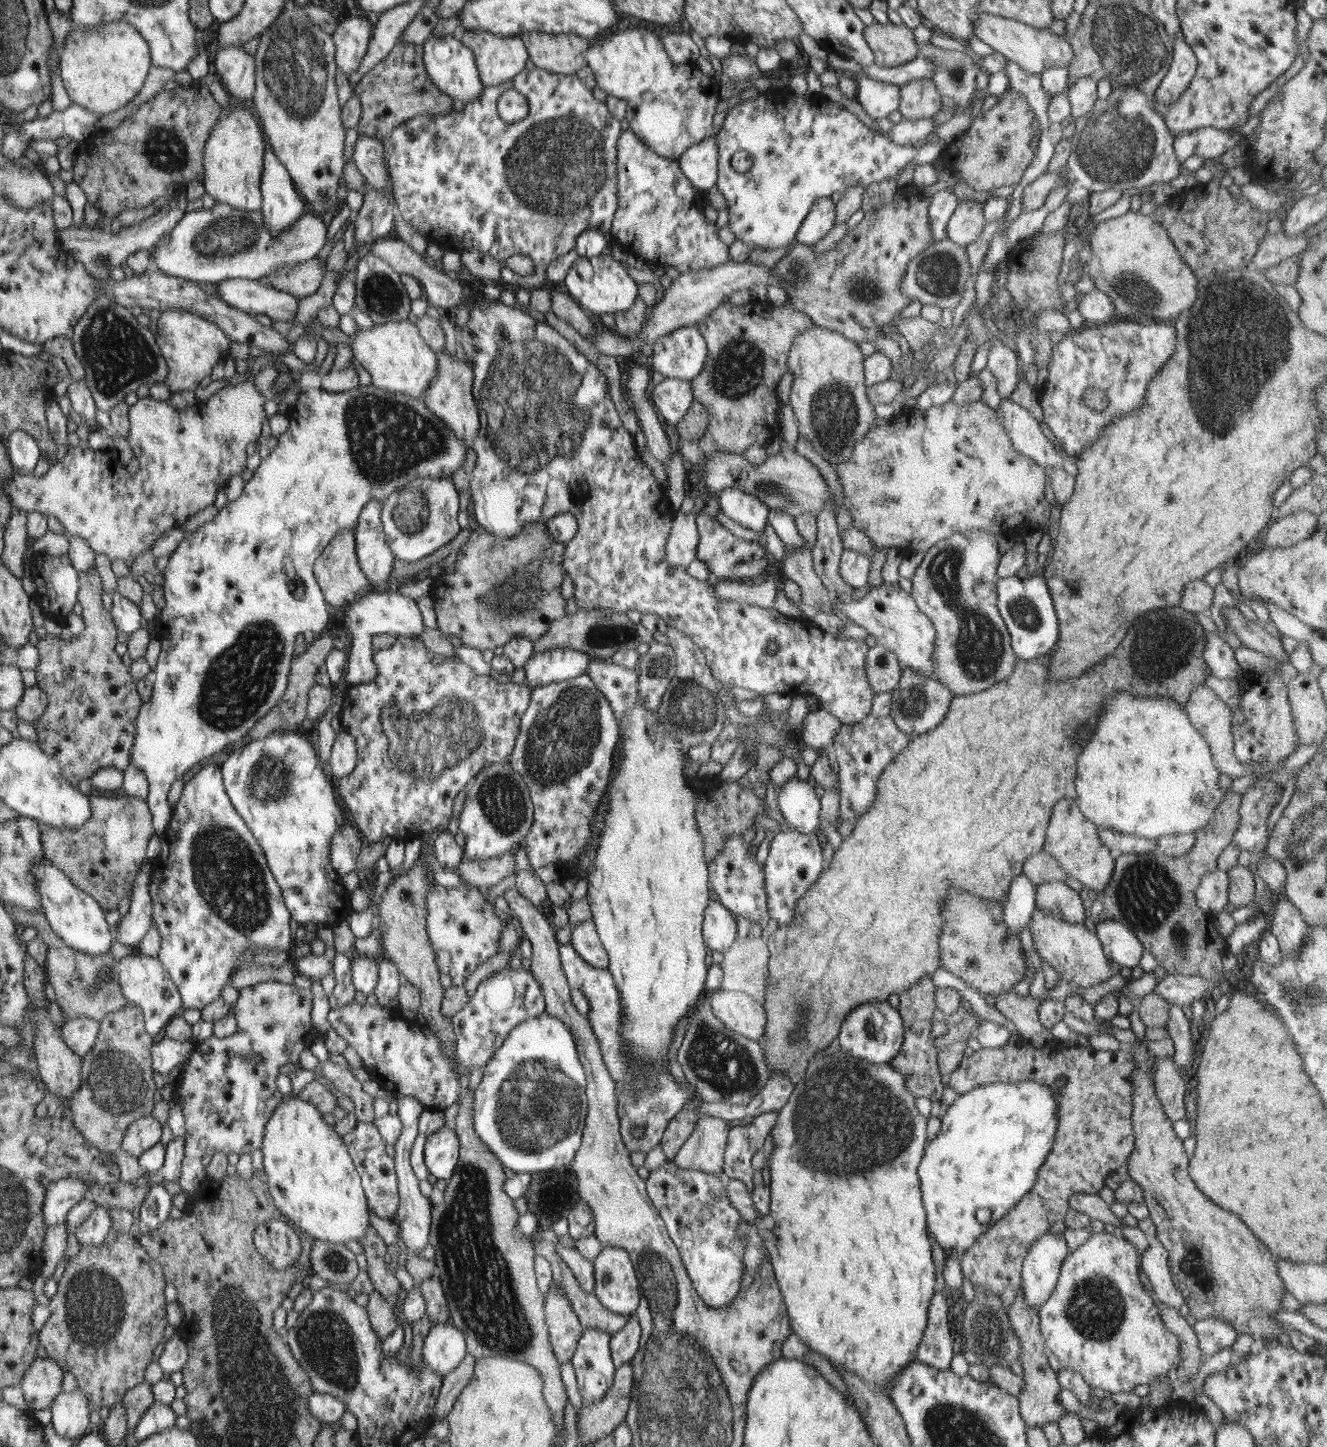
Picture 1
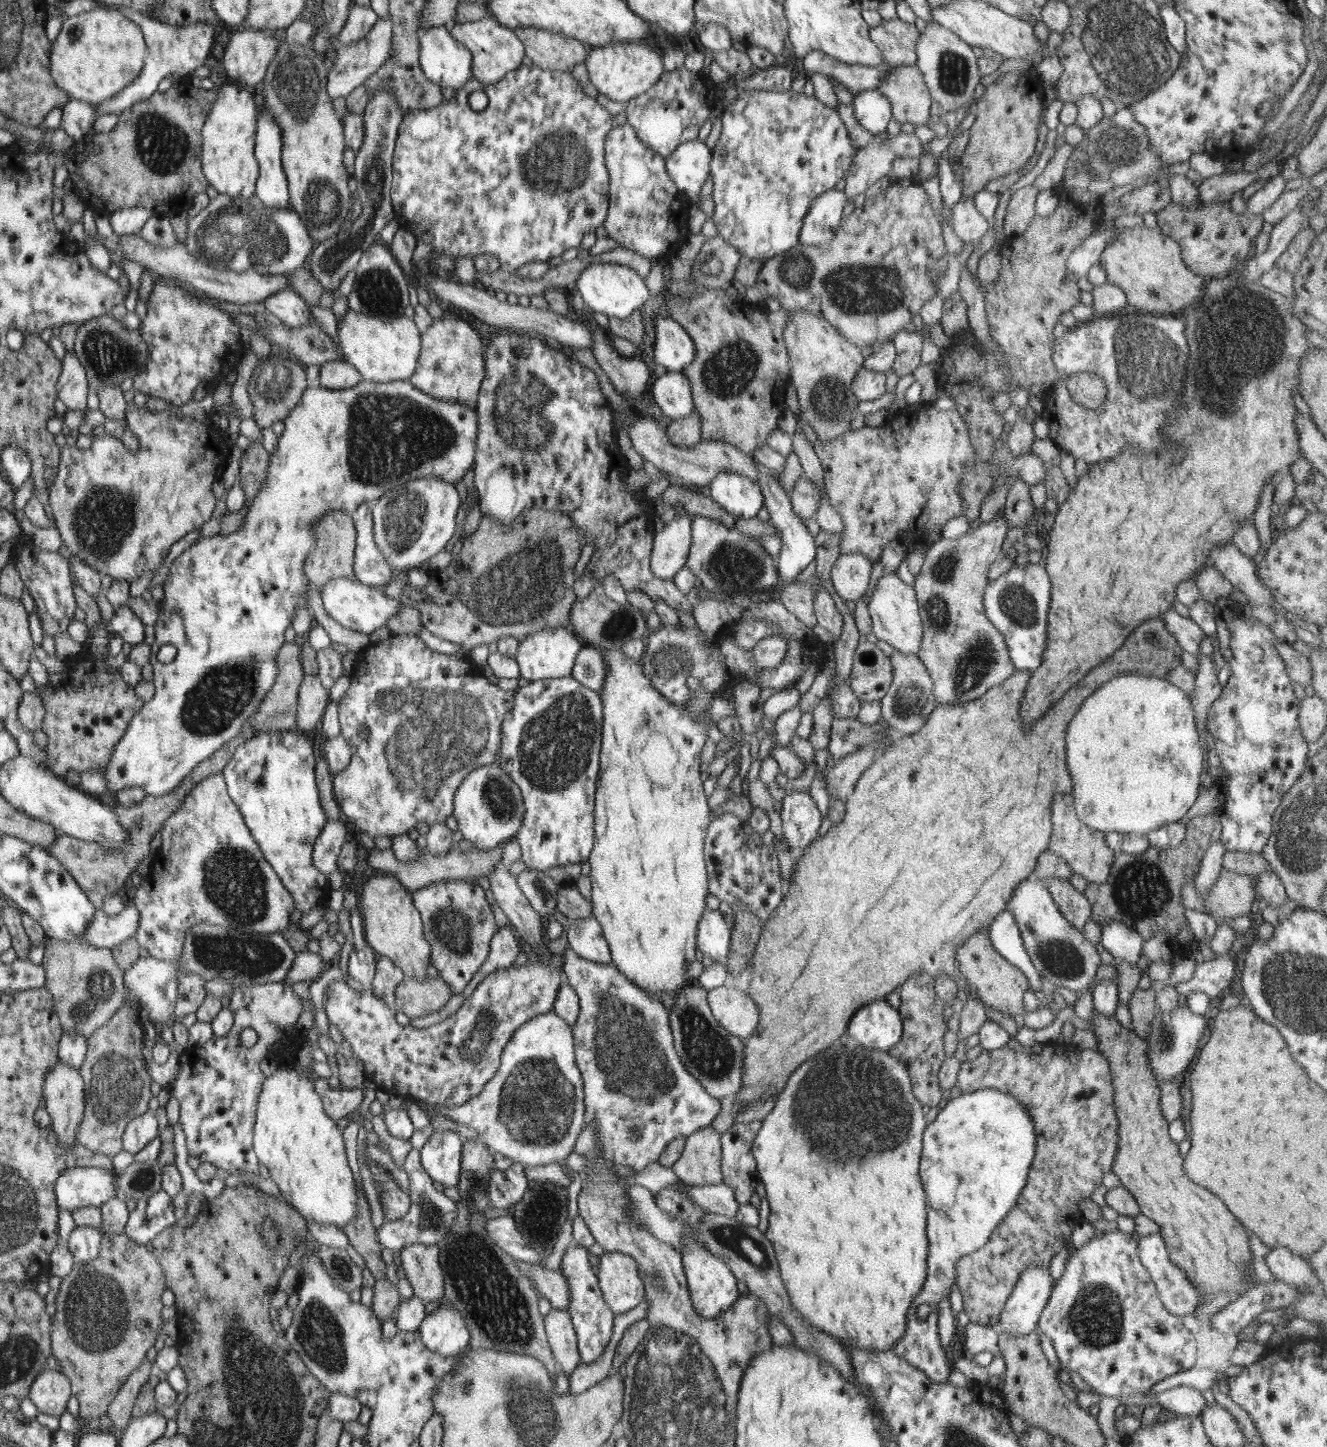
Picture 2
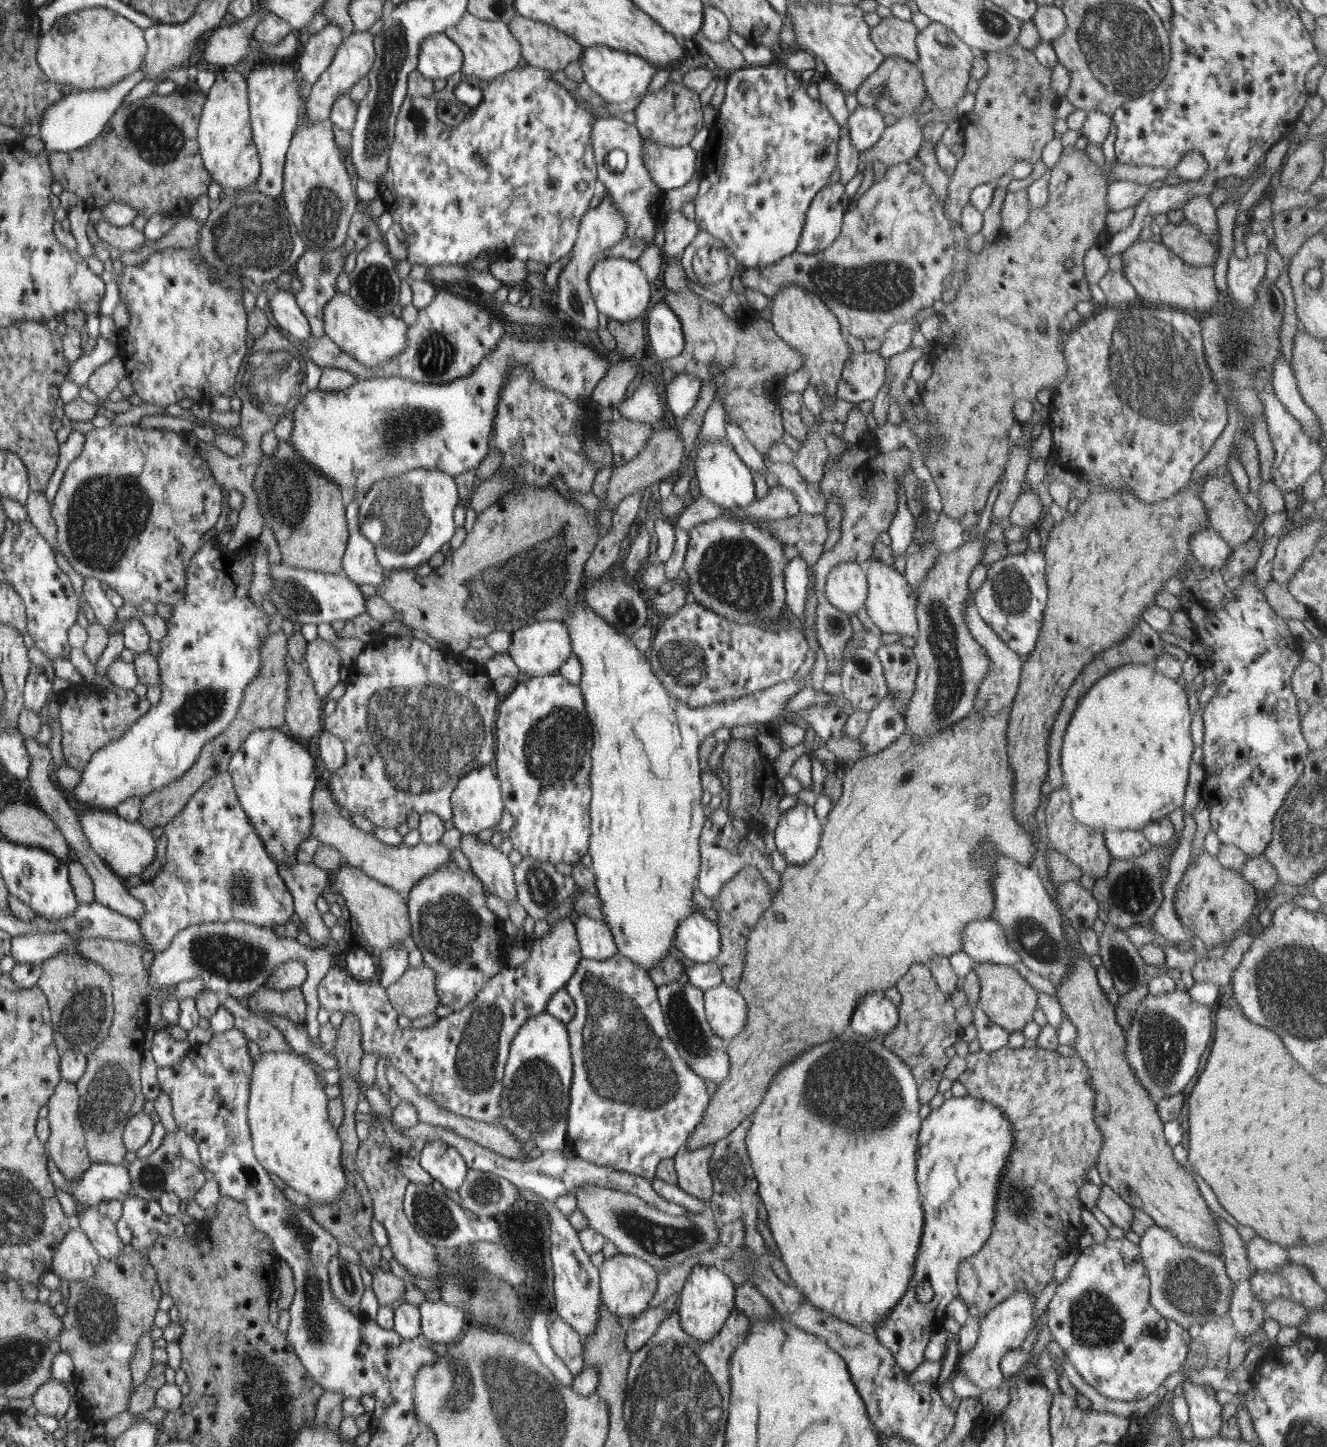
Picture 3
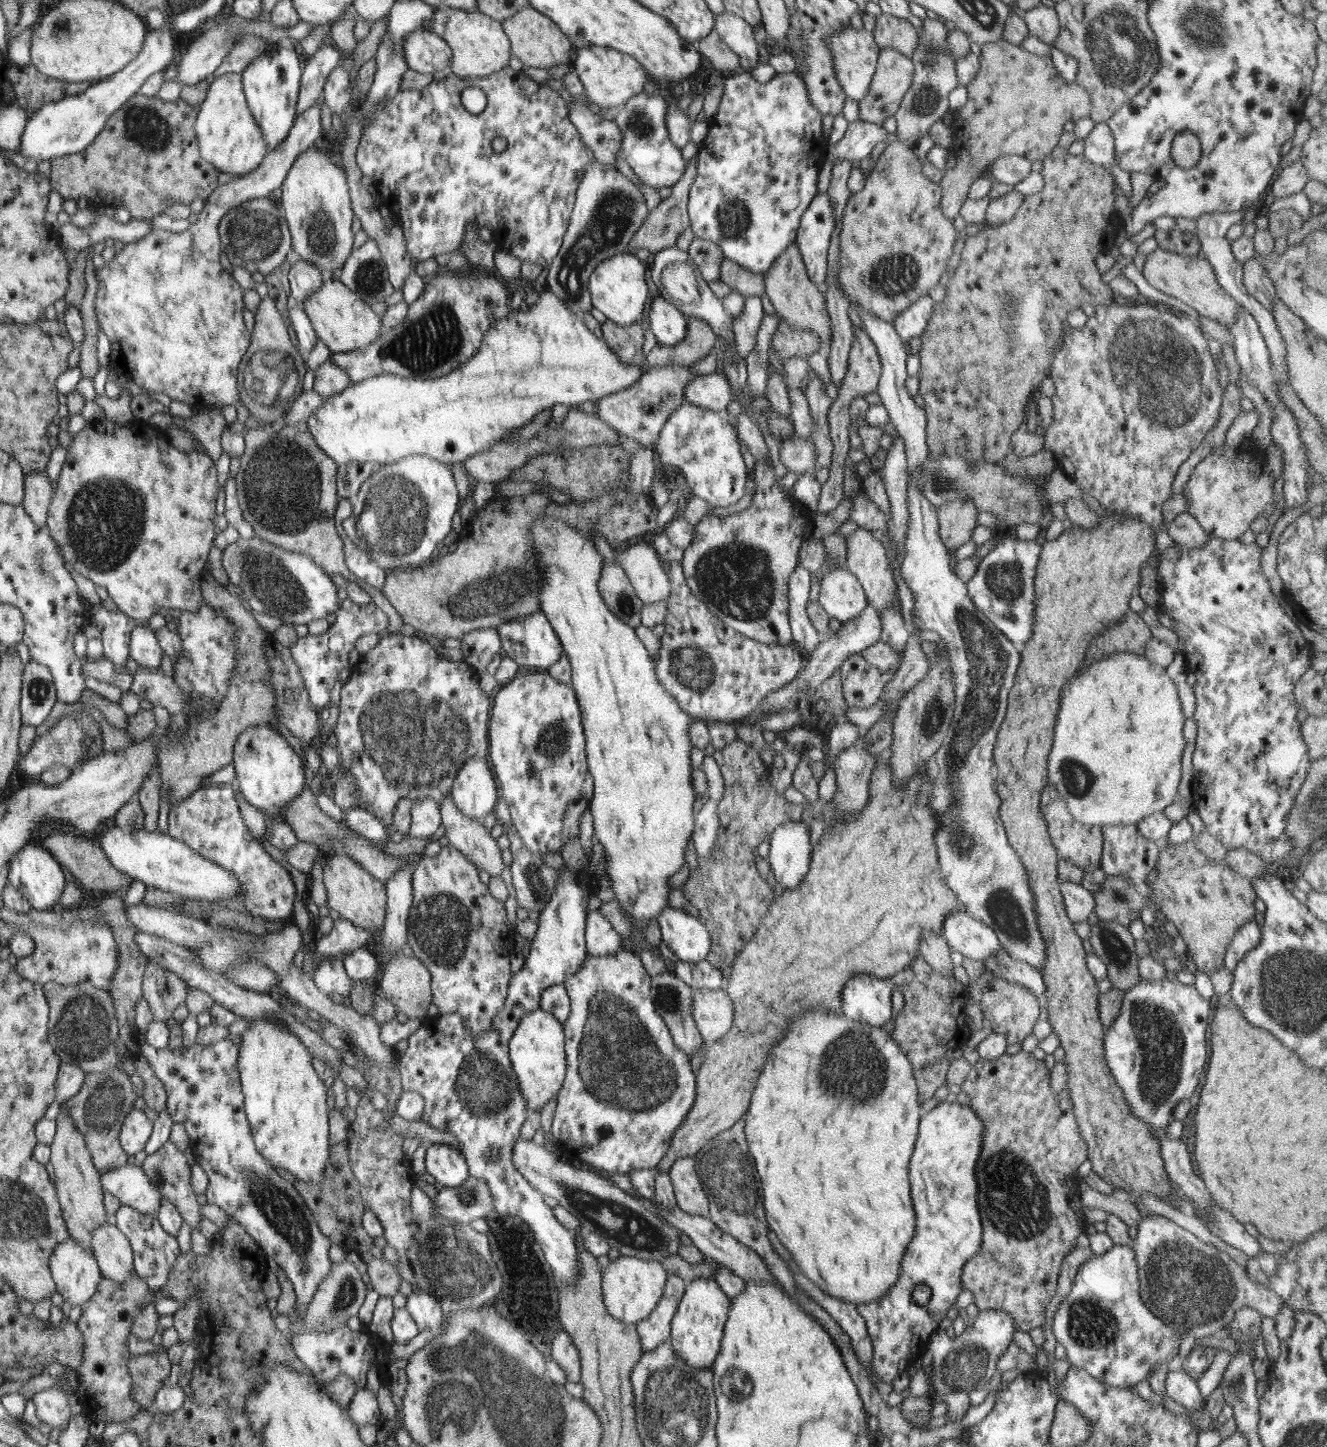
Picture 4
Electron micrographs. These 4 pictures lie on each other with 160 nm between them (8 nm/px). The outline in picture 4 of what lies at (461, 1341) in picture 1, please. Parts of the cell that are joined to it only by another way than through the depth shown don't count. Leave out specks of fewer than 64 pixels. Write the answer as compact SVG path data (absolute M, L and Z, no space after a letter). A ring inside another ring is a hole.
M415 1289L413 1293L407 1296L405 1309L409 1310L420 1331L433 1330L437 1332L441 1329L444 1313L442 1313L439 1299L431 1294Z

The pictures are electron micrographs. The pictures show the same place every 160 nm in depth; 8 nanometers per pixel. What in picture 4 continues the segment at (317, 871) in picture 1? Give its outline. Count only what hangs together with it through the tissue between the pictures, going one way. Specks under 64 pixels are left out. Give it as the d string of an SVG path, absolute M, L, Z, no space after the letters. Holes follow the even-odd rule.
M268 724L249 727L236 741L232 764L241 795L269 820L282 820L283 810L304 790L306 774L304 764L294 748Z

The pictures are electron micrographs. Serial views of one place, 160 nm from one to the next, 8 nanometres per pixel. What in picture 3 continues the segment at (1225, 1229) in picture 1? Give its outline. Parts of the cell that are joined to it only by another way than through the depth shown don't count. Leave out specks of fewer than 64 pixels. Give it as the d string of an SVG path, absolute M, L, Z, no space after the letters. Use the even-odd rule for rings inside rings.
M1061 914L1063 925L1067 932L1067 939L1073 946L1073 966L1069 968L1069 975L1056 985L1058 1002L1074 1026L1077 1028L1076 1043L1073 1044L1077 1051L1078 1058L1086 1063L1088 1074L1090 1074L1090 1084L1094 1090L1094 1122L1100 1130L1102 1136L1102 1148L1097 1160L1097 1169L1104 1184L1111 1186L1114 1192L1133 1210L1138 1209L1149 1214L1156 1225L1171 1230L1172 1234L1185 1246L1193 1246L1198 1250L1207 1250L1214 1254L1223 1254L1223 1244L1221 1232L1217 1227L1214 1215L1210 1212L1196 1181L1192 1178L1186 1168L1174 1159L1172 1149L1167 1144L1163 1134L1163 1123L1157 1112L1157 1104L1154 1104L1148 1094L1148 1090L1142 1088L1140 1081L1136 1080L1132 1068L1128 1066L1126 1060L1126 1035L1120 1023L1116 1020L1115 1008L1110 1003L1103 988L1097 979L1097 970L1090 965L1089 956L1084 954L1081 946L1080 932L1074 930L1068 919Z

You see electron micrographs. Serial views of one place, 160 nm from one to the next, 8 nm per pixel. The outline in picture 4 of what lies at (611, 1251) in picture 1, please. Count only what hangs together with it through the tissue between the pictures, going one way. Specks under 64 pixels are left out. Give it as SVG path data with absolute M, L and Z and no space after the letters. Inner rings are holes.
M620 1256L610 1261L601 1280L606 1310L615 1319L628 1324L636 1324L648 1318L663 1295L668 1275L669 1272L662 1267L662 1263L654 1260Z

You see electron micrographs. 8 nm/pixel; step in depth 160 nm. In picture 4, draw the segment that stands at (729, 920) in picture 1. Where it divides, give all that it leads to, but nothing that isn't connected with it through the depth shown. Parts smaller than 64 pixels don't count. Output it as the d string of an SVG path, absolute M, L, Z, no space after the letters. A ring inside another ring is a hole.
M668 906L660 913L657 921L663 941L678 960L687 963L706 960L711 945L711 934L698 917Z

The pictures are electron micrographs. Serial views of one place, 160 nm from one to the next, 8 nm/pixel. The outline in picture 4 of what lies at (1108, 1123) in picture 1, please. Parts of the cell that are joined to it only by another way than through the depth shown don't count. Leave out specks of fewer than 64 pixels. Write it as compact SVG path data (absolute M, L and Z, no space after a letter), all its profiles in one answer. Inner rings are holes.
M1018 1051L1016 1054L1009 1055L1004 1053L996 1060L978 1060L970 1070L968 1077L961 1084L962 1091L970 1097L971 1108L978 1115L978 1120L983 1122L985 1134L982 1135L983 1150L981 1150L979 1161L976 1165L976 1178L978 1181L978 1212L980 1212L981 1221L983 1222L983 1235L980 1250L969 1258L962 1269L962 1286L964 1289L972 1292L974 1304L978 1310L1003 1310L1012 1315L1015 1322L1015 1328L1028 1332L1030 1329L1040 1327L1044 1323L1044 1311L1050 1299L1056 1291L1058 1274L1062 1260L1076 1247L1076 1237L1080 1236L1084 1229L1083 1209L1080 1196L1078 1195L1076 1177L1078 1167L1087 1159L1087 1145L1078 1132L1078 1124L1075 1120L1072 1102L1070 1102L1070 1090L1068 1086L1058 1092L1051 1093L1050 1088L1051 1071L1044 1061L1036 1060L1033 1054L1026 1054L1024 1051Z

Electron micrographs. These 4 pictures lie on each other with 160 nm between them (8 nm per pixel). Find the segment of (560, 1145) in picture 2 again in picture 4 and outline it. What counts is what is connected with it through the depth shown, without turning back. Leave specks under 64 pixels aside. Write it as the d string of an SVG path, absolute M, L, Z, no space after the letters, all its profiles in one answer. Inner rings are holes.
M541 1008L528 1012L528 1018L519 1025L520 1030L515 1030L516 1038L512 1038L512 1071L516 1070L520 1090L528 1103L528 1114L532 1116L538 1108L544 1109L562 1089L567 1075L566 1031L555 1015Z

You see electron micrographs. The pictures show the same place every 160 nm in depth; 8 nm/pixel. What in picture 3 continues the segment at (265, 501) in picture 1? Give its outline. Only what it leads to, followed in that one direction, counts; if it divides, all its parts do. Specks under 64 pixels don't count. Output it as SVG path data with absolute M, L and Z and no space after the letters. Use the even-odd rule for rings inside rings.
M504 333L504 338L501 338L497 348L491 350L491 354L484 358L472 374L469 376L461 376L456 381L450 383L444 383L444 385L424 384L420 382L413 382L408 379L400 378L399 376L390 377L378 377L362 380L356 382L348 389L342 391L322 391L312 390L308 391L308 394L294 408L294 428L289 438L289 442L293 446L293 449L303 458L304 462L307 462L310 466L313 466L315 470L321 472L326 478L329 478L334 484L340 486L342 490L345 490L346 495L351 499L364 498L372 490L372 486L377 482L383 481L384 478L396 476L402 472L408 472L415 468L425 468L426 470L443 470L446 474L450 474L452 477L458 476L468 470L476 469L480 462L485 459L489 452L489 445L491 442L491 432L495 424L496 407L499 401L500 391L504 390L506 382L508 382L509 372L516 365L524 365L535 372L534 382L540 382L544 388L548 390L562 391L568 398L573 401L578 401L585 397L590 397L593 391L598 386L598 382L604 378L606 371L613 363L602 355L598 355L597 351L588 347L588 345L582 345L575 341L569 341L568 339L561 339L560 335L545 334L536 340L534 337L528 337L528 335L521 335L520 333L512 335L512 333ZM258 539L242 550L226 551L206 543L204 550L199 550L191 558L187 566L187 597L172 605L172 616L166 621L168 632L160 640L160 701L123 737L93 754L90 763L81 772L78 786L67 791L74 806L114 811L128 797L144 797L154 790L164 788L195 764L209 740L228 730L243 704L245 689L261 672L260 645L262 638L269 636L270 632L268 615L262 607L256 608L254 600L249 596L257 548L267 548L267 545Z

